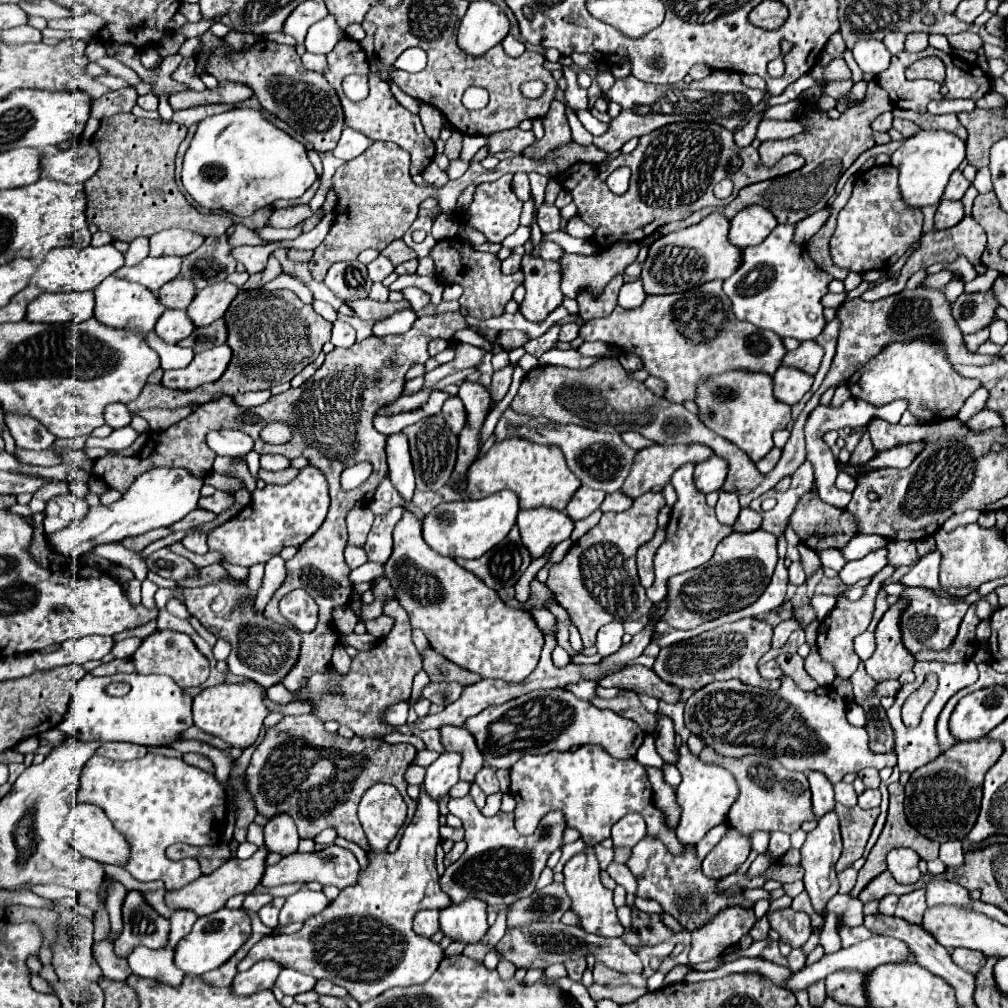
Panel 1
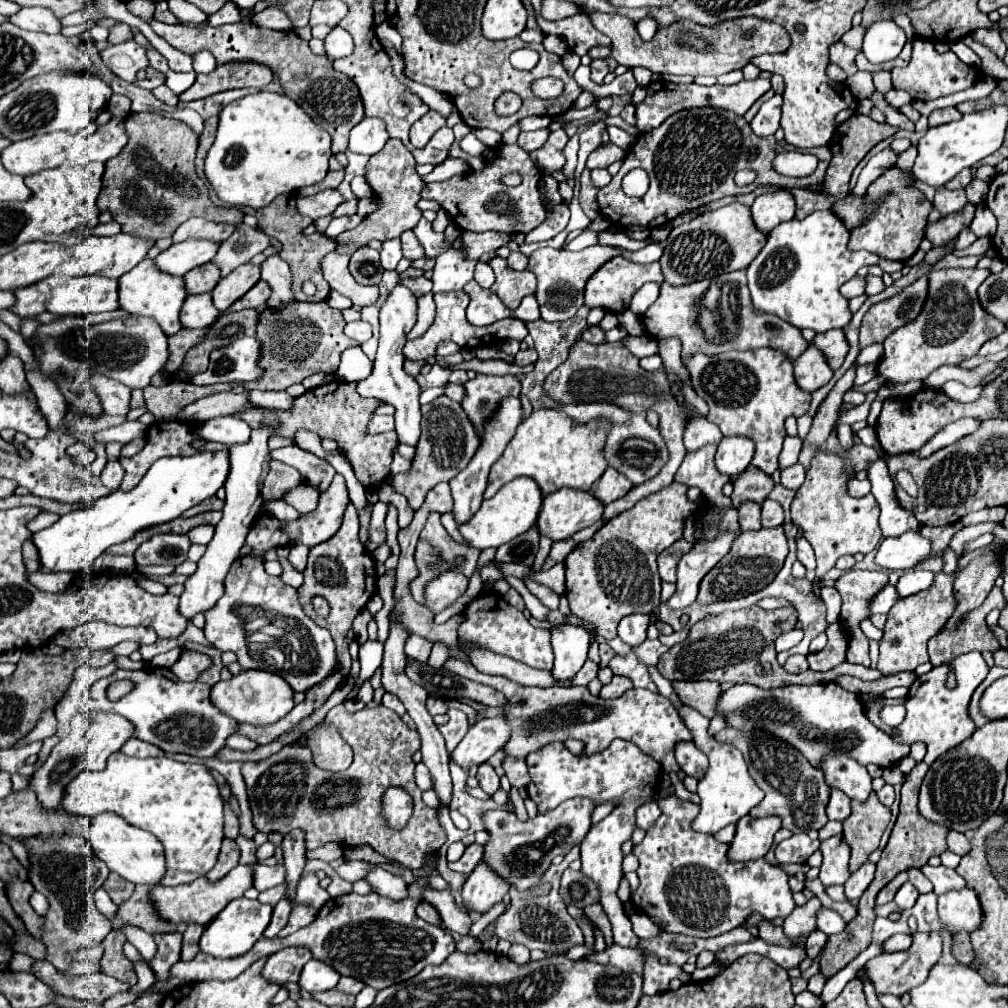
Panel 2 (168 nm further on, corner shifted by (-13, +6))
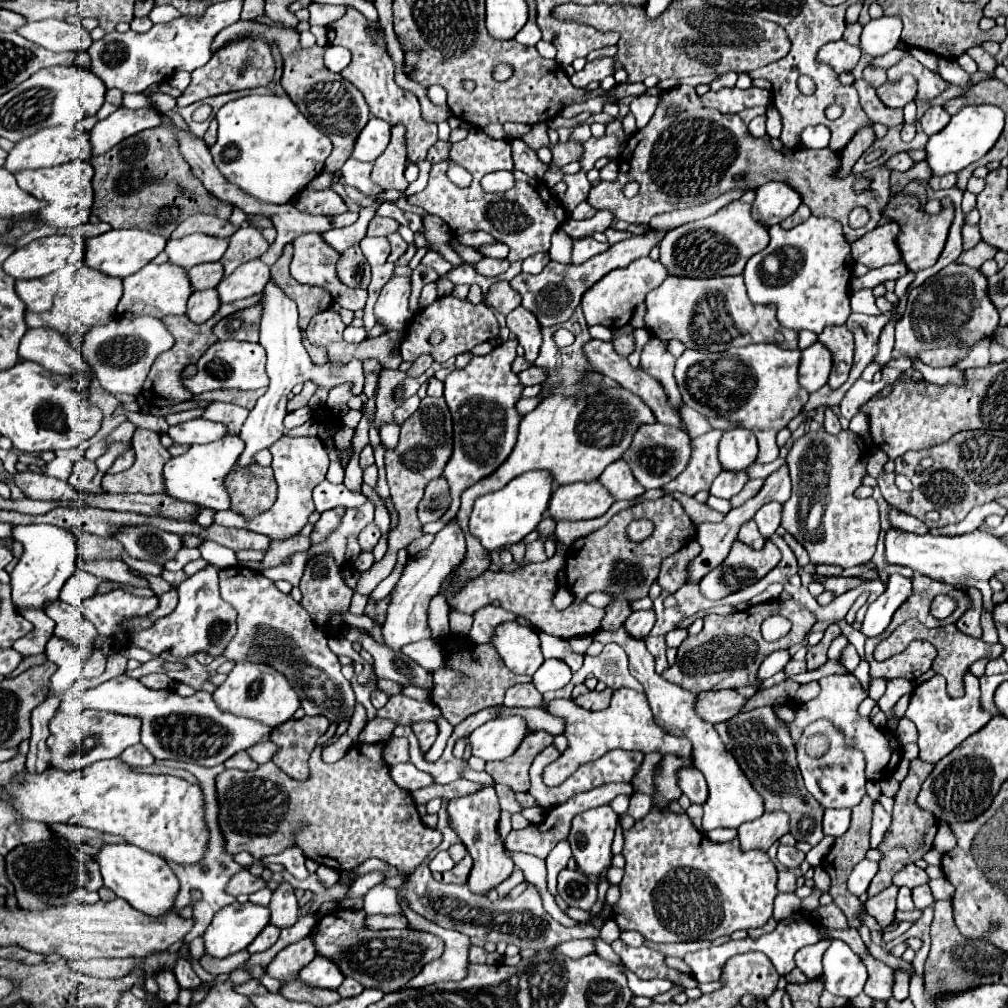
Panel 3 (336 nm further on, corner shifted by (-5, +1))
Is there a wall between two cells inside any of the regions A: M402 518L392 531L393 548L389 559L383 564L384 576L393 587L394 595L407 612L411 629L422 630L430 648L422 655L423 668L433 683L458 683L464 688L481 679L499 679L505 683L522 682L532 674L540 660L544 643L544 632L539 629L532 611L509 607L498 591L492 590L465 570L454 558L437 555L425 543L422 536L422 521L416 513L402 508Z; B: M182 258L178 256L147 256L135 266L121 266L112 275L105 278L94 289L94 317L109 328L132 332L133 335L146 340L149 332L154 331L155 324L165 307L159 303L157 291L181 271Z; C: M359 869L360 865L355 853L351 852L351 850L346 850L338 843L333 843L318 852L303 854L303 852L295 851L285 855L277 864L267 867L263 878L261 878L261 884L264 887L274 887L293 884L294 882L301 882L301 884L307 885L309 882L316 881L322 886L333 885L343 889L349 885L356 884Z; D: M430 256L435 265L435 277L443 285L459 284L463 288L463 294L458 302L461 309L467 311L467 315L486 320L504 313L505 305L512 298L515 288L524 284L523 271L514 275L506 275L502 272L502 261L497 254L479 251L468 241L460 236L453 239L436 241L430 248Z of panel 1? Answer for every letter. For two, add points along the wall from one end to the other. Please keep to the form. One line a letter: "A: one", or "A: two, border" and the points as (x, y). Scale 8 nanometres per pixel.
A: two, border (429, 648), (444, 655), (460, 667), (474, 671), (482, 678)
B: two, border (112, 276), (115, 275), (122, 279), (136, 282), (155, 293)
C: one
D: one

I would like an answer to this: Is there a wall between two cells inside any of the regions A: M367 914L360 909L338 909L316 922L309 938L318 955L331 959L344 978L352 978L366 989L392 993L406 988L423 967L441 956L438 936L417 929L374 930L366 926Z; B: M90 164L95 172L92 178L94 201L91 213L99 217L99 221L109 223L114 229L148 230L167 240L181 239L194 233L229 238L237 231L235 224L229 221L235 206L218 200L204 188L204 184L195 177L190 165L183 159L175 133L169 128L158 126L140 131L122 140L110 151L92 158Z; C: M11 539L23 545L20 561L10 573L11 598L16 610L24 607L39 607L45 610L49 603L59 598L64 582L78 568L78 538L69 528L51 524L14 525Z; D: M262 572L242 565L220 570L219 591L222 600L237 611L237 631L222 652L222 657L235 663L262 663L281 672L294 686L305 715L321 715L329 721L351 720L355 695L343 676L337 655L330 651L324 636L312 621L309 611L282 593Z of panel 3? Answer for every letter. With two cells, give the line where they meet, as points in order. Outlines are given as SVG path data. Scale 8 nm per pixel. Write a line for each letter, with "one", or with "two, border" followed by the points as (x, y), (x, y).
A: one
B: two, border (228, 220), (211, 214), (191, 214), (171, 232), (171, 237)
C: one
D: one

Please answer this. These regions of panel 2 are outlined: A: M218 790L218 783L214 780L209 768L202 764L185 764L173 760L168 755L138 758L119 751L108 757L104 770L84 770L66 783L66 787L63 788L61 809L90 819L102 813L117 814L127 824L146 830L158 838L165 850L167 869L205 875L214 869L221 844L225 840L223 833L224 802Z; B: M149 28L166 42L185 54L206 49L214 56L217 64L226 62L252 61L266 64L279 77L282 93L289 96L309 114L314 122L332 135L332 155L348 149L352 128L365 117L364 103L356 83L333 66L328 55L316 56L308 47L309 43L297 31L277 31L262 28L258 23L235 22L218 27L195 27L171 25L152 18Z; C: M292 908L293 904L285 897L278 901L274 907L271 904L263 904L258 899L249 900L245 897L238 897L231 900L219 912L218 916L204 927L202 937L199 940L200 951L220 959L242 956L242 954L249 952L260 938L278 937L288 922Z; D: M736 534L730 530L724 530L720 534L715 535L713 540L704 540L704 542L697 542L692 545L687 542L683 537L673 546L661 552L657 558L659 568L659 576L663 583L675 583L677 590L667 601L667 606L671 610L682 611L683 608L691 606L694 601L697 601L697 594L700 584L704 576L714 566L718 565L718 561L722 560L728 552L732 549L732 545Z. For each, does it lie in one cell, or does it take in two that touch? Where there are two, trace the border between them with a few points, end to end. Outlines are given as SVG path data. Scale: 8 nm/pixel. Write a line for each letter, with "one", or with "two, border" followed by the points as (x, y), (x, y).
A: one
B: one
C: two, border (273, 907), (269, 922), (262, 933), (263, 936)
D: two, border (693, 545), (677, 563), (675, 583)

